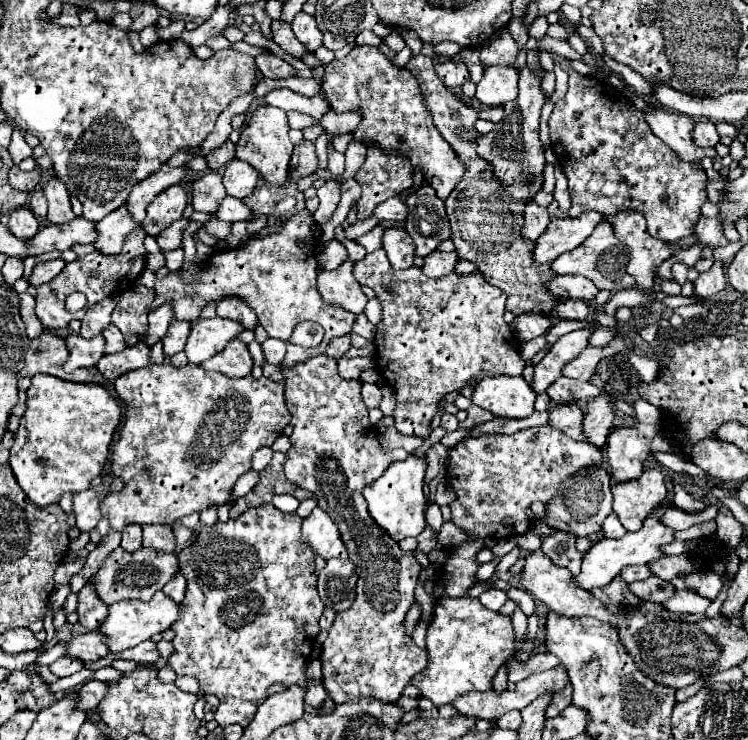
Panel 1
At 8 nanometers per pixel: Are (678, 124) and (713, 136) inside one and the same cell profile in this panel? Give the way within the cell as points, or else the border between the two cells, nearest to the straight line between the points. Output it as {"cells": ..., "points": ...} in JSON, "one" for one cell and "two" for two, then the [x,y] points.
{"cells":"two","points":[[697,120],[696,124],[694,124],[693,129],[694,142],[697,143],[698,146],[701,146],[703,148],[715,147]]}

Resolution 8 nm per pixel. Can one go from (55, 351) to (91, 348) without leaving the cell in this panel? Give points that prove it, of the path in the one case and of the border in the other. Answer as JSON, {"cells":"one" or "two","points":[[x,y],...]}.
{"cells":"two","points":[[64,335],[66,346],[69,348],[69,358],[68,361],[63,365],[63,369],[68,374],[71,374],[78,368],[85,368],[89,370]]}

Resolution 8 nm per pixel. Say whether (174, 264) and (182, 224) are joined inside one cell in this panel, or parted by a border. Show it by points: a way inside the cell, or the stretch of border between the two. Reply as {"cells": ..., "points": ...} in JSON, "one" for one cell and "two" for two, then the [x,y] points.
{"cells":"two","points":[[163,252],[182,248]]}

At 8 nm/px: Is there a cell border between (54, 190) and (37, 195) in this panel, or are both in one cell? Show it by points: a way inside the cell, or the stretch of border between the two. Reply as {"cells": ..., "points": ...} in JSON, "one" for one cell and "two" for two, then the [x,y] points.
{"cells":"two","points":[[42,189],[44,191],[45,197],[47,198],[48,203],[48,211],[46,212],[45,222]]}

